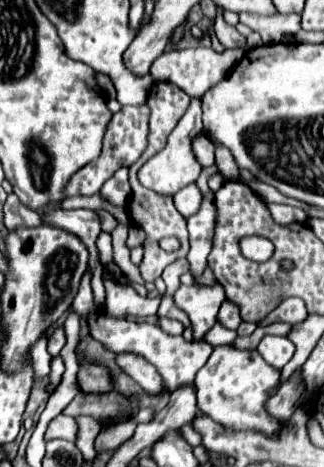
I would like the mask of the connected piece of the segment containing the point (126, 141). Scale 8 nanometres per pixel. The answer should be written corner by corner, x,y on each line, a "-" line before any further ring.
143,102
141,106
123,106
117,114
113,114
109,128
105,130
101,156
71,176
71,180
67,182
67,188
65,188
67,196
97,194
101,190
103,182
107,178
111,178
115,170
119,170
123,166
131,166
133,162
137,162
147,144
149,144
149,106
147,106
147,102

